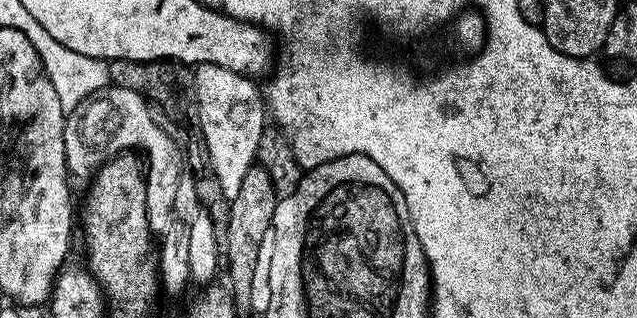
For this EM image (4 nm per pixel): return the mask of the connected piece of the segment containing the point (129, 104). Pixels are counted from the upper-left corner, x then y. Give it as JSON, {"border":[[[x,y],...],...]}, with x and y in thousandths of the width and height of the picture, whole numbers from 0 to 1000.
{"border":[[[170,267],[162,274],[155,286],[148,286],[140,305],[133,305],[133,318],[127,318],[115,340],[111,349],[104,352],[102,371],[99,377],[99,440],[102,443],[102,494],[105,497],[105,547],[107,553],[116,557],[118,550],[124,563],[138,566],[143,553],[148,553],[149,541],[168,509],[170,500],[179,500],[182,487],[190,487],[195,481],[218,478],[226,475],[231,484],[231,513],[228,500],[228,560],[231,569],[231,692],[237,711],[239,730],[243,733],[259,733],[265,720],[265,708],[272,695],[275,679],[275,635],[278,632],[278,557],[281,553],[284,535],[284,516],[281,516],[281,475],[275,465],[278,456],[276,440],[268,431],[261,409],[248,399],[246,387],[240,381],[235,368],[237,336],[234,333],[229,311],[223,299],[209,292],[209,280],[196,280],[195,274],[184,274],[179,267]]]}

